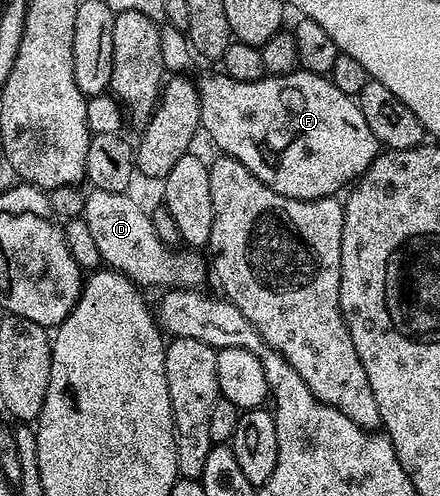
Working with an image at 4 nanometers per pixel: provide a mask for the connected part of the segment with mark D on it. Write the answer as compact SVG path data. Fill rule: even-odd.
M96 190L90 191L84 197L85 209L83 218L87 222L87 226L90 228L95 242L99 245L99 254L102 261L112 271L123 273L128 280L133 281L138 286L146 286L145 284L165 284L164 286L168 286L169 288L193 290L198 286L204 285L201 283L205 280L205 272L207 276L206 257L197 250L177 252L181 250L174 250L170 245L162 242L159 234L155 234L155 226L153 225L150 213L148 211L144 212L131 197L132 195L124 192L98 192Z

